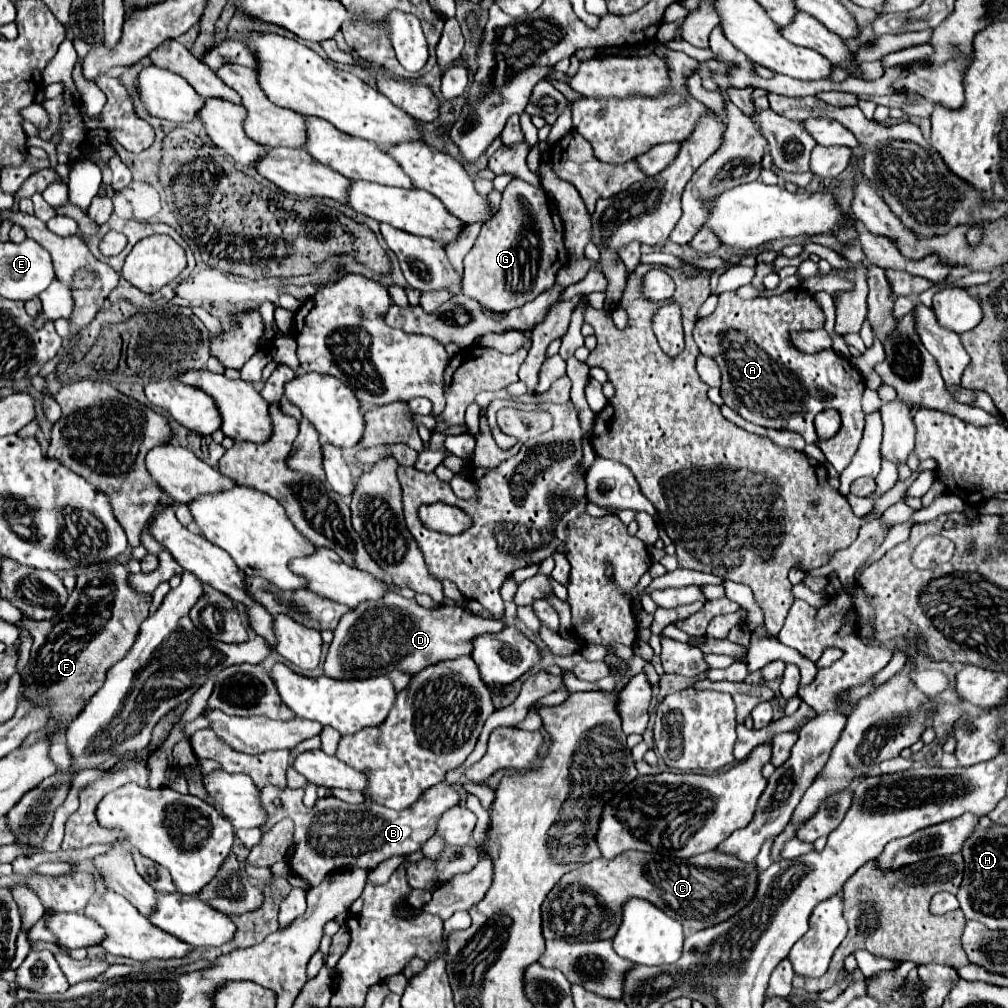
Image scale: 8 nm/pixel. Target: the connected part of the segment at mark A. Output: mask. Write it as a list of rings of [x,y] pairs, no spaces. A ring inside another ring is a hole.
[[[802,288],[788,290],[780,296],[760,300],[740,300],[734,292],[718,296],[718,308],[694,328],[694,340],[702,354],[716,360],[722,370],[720,394],[724,402],[740,412],[752,424],[764,428],[788,428],[804,436],[806,444],[816,444],[826,460],[842,472],[858,450],[864,432],[864,378],[834,350],[802,354],[790,346],[790,332],[824,328],[824,312],[816,298]],[[830,402],[840,414],[846,414],[837,437],[820,441],[814,430],[814,416]]]

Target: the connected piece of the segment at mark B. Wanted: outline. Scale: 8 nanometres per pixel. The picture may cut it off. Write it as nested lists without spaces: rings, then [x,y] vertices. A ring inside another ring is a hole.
[[[442,782],[440,786],[434,786],[416,802],[416,806],[410,806],[408,810],[390,810],[386,806],[374,804],[366,800],[364,804],[346,804],[334,796],[320,798],[314,808],[306,808],[302,804],[302,790],[276,790],[274,786],[268,786],[262,790],[262,804],[266,812],[270,812],[272,824],[264,826],[262,832],[270,830],[280,816],[288,816],[294,820],[294,852],[290,856],[290,868],[300,874],[310,886],[314,882],[322,882],[328,872],[340,868],[340,866],[378,866],[380,862],[392,858],[392,856],[406,856],[416,850],[420,850],[426,840],[430,840],[436,834],[440,816],[460,804],[460,794],[456,788],[448,782]],[[274,800],[282,800],[282,808],[274,806]]]

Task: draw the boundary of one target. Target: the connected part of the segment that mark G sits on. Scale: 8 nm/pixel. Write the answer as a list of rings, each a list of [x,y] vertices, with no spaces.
[[[520,178],[512,180],[502,192],[500,214],[496,214],[492,222],[482,226],[476,244],[464,258],[464,294],[476,298],[486,308],[494,308],[498,312],[508,312],[512,308],[524,306],[526,302],[532,302],[544,290],[554,286],[558,268],[562,268],[568,262],[562,232],[562,220],[550,196],[542,188],[536,188]]]

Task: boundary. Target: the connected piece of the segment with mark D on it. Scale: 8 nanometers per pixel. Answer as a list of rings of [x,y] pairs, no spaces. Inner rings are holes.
[[[392,592],[380,602],[364,602],[340,618],[340,624],[334,630],[334,642],[330,644],[324,662],[324,672],[338,680],[374,678],[392,670],[408,670],[416,674],[440,660],[470,654],[474,638],[502,630],[504,624],[500,620],[478,618],[466,608],[438,606],[434,610],[426,610],[418,606],[416,600],[408,600]]]

